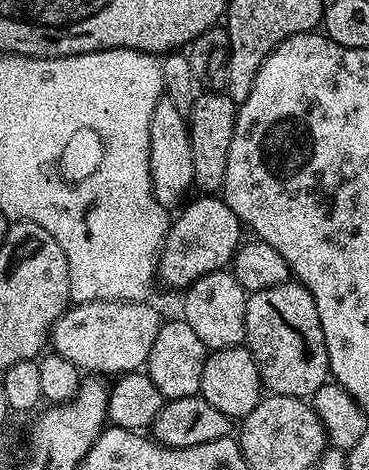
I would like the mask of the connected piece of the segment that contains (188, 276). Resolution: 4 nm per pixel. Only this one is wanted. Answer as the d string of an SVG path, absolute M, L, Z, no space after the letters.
M200 194L197 197L197 200L189 199L175 213L168 225L164 246L160 249L158 280L168 288L186 290L198 278L227 269L242 243L240 219L234 210L230 210L228 203L216 194Z

